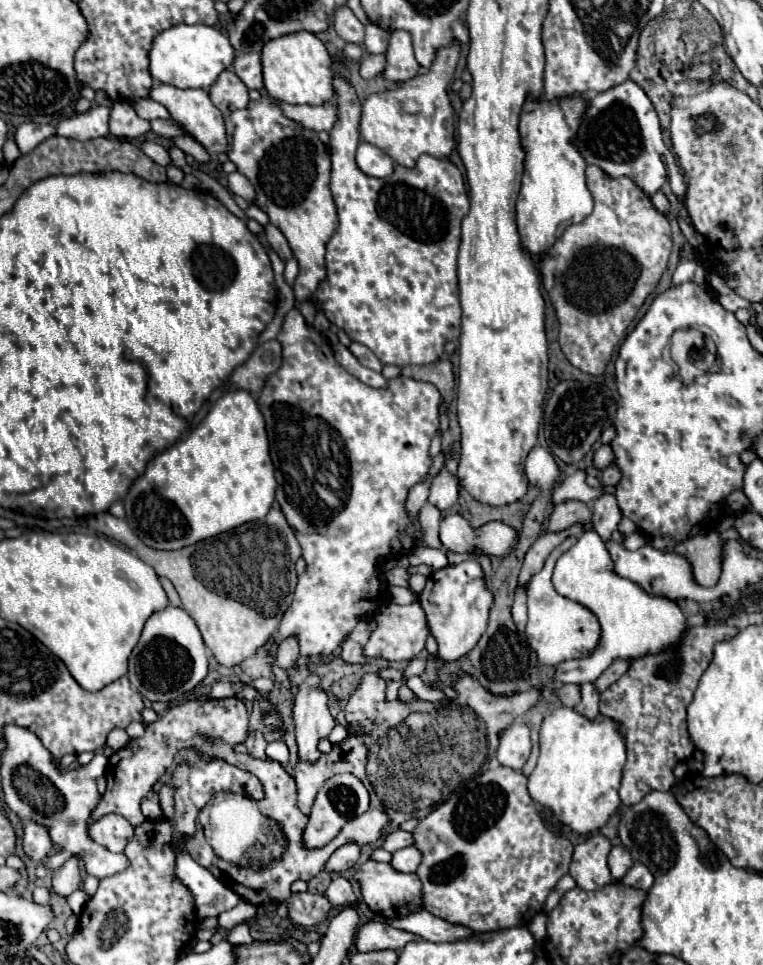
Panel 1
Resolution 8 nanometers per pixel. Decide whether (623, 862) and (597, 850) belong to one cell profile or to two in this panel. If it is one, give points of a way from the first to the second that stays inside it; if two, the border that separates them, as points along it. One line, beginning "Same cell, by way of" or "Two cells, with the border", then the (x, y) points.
Two cells, with the border (613, 845), (613, 848), (611, 849), (611, 852), (609, 853), (607, 859), (613, 881)

